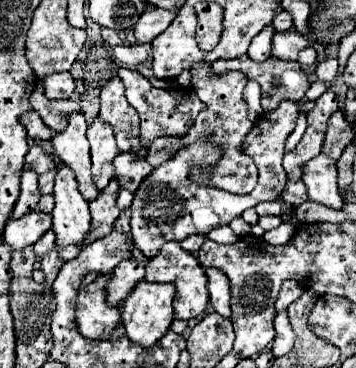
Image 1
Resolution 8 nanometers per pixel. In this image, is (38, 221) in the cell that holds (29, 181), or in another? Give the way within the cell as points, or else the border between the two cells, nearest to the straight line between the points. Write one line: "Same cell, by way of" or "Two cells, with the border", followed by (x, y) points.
Two cells, with the border (11, 217), (16, 219), (22, 218), (23, 216), (25, 216), (25, 214), (29, 214), (29, 212), (37, 210)

